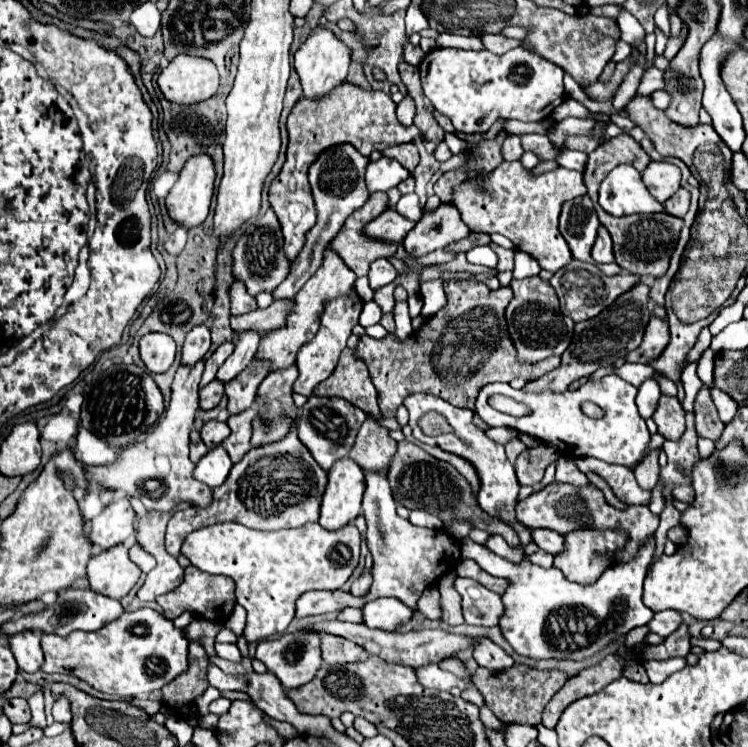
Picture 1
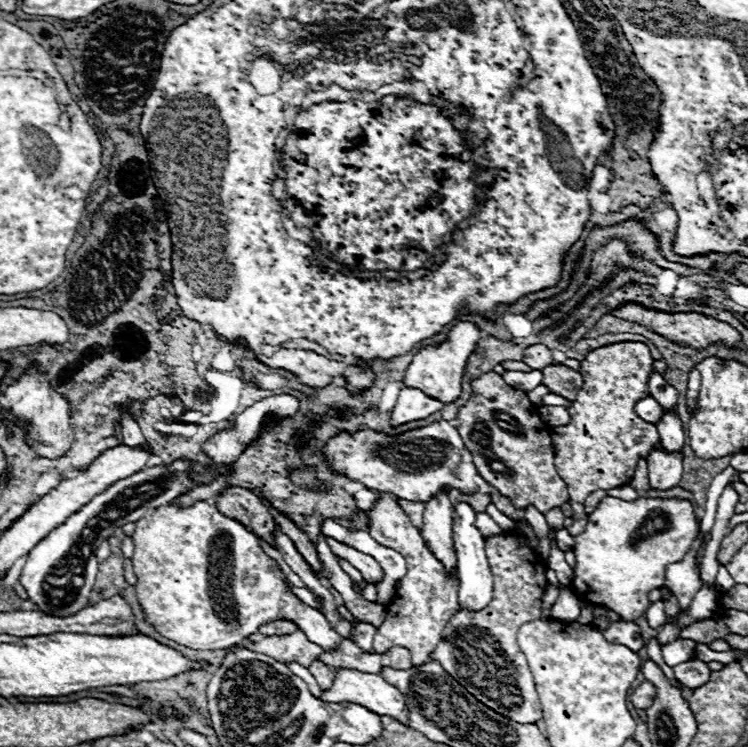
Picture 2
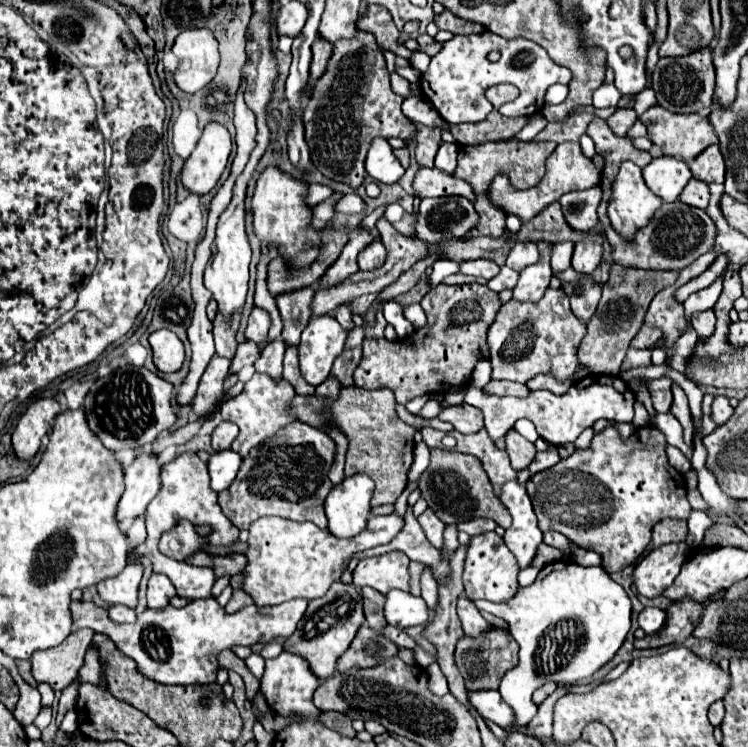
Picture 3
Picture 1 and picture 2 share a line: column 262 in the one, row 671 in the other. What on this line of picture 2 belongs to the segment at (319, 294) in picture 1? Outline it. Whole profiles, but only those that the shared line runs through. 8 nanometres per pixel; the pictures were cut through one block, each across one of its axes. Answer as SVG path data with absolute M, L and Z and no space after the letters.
M342 668L334 672L334 682L322 692L324 702L356 702L368 706L380 716L394 716L408 724L408 712L404 696L390 686L378 674L364 674L352 668Z

